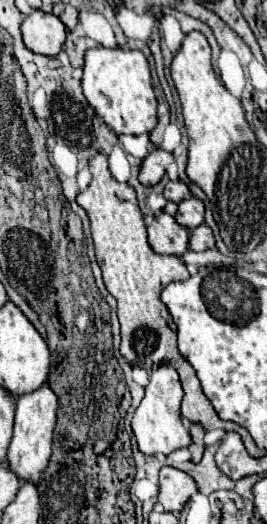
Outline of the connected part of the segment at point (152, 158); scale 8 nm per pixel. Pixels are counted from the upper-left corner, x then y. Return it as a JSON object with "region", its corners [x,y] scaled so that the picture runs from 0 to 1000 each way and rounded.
{"region":[[[581,282],[573,290],[558,290],[528,313],[528,328],[521,328],[521,347],[536,355],[581,355],[596,351],[596,344],[618,336],[625,317],[648,309],[648,294]]]}

